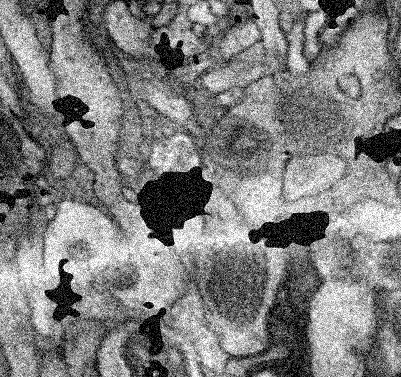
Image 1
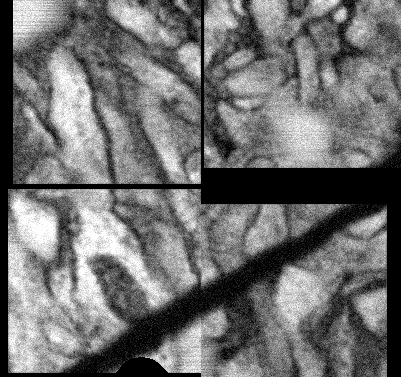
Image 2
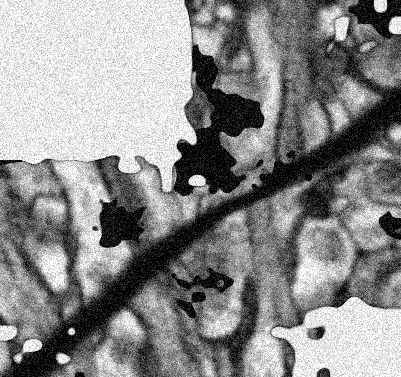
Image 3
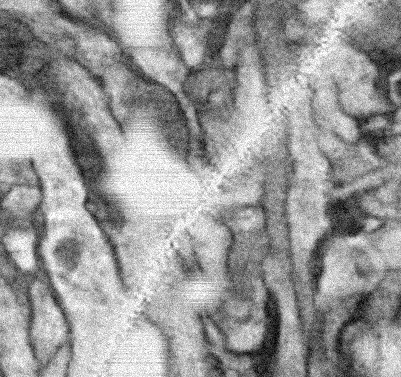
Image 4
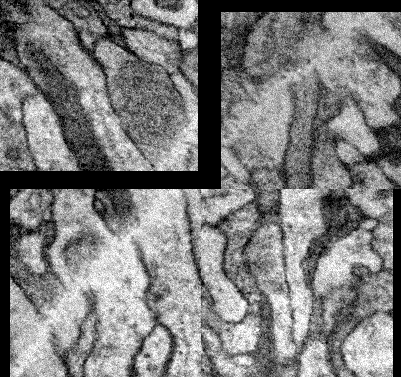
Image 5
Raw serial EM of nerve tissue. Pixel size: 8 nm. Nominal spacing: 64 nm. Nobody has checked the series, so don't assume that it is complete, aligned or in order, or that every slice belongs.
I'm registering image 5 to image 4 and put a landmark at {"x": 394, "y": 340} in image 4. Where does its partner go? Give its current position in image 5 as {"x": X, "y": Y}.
{"x": 387, "y": 341}

